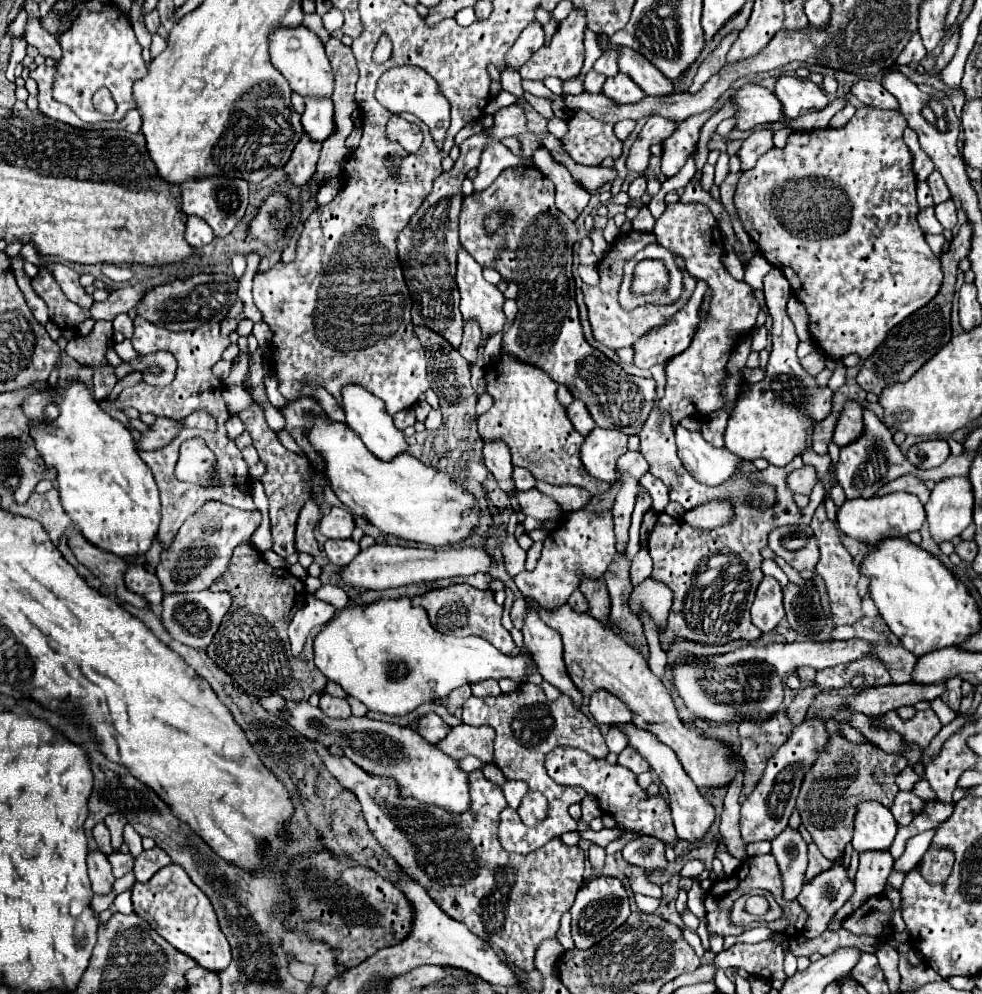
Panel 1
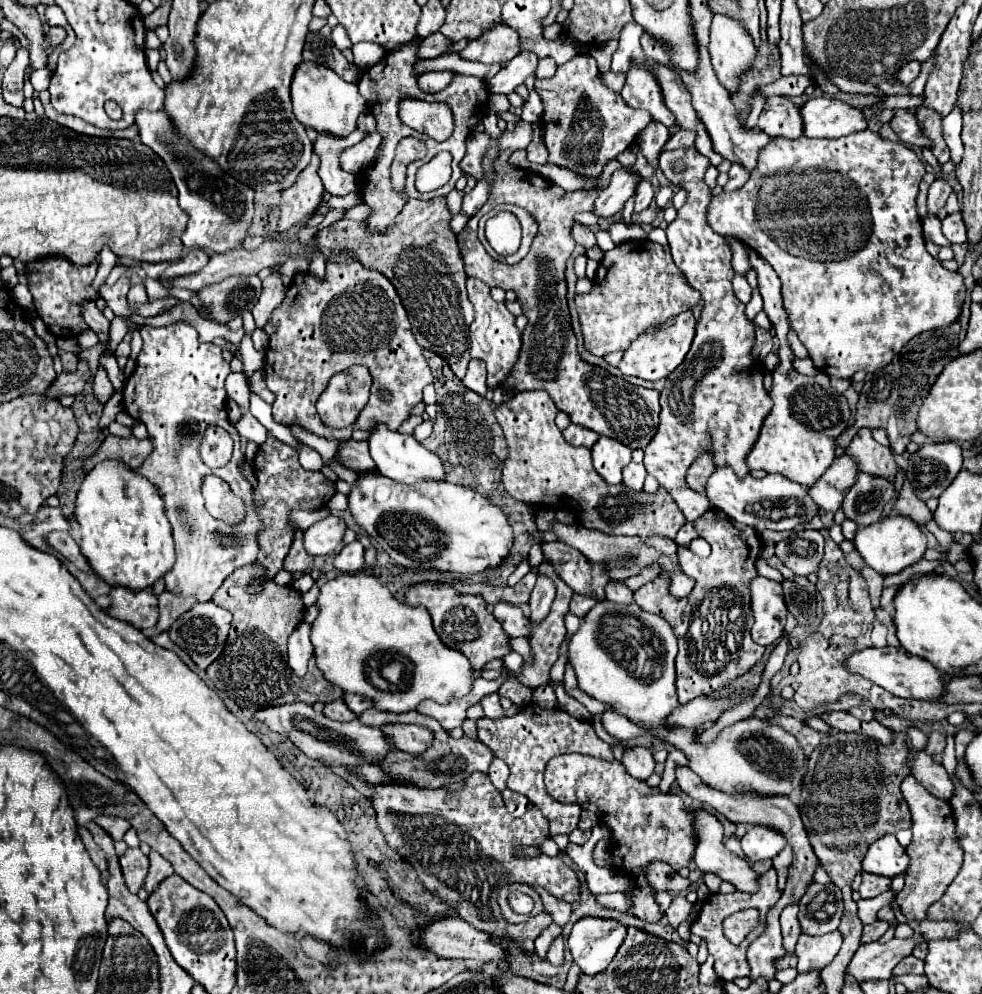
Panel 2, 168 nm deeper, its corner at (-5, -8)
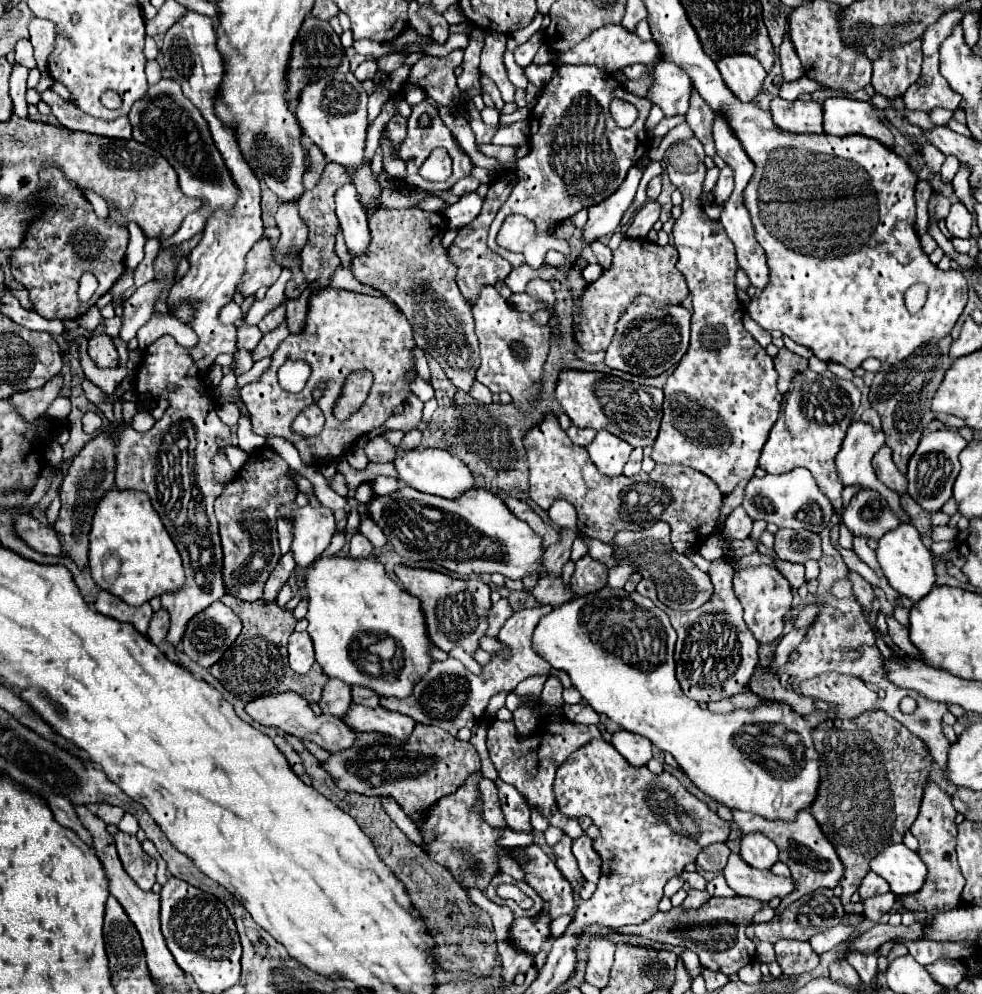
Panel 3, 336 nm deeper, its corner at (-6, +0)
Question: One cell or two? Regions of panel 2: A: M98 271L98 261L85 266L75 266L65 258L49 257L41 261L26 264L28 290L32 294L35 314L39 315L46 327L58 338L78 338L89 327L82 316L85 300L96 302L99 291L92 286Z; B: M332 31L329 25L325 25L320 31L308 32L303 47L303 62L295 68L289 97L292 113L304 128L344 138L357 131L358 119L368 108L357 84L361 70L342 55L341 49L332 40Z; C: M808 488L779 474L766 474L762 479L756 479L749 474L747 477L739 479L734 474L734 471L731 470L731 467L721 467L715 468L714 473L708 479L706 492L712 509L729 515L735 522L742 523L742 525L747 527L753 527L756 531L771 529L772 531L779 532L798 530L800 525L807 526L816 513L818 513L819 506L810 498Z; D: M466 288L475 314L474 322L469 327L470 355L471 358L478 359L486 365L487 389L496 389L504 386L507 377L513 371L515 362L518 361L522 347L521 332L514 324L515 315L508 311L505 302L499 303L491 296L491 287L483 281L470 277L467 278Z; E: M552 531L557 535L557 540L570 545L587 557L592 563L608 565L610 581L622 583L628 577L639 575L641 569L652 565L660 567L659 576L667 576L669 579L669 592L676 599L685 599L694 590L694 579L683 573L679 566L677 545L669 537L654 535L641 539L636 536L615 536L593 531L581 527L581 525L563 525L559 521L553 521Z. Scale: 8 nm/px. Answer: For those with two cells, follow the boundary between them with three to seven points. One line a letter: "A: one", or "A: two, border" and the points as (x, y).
A: one
B: two, border (303, 62), (310, 61), (329, 67), (346, 81), (356, 83)
C: one
D: one
E: one

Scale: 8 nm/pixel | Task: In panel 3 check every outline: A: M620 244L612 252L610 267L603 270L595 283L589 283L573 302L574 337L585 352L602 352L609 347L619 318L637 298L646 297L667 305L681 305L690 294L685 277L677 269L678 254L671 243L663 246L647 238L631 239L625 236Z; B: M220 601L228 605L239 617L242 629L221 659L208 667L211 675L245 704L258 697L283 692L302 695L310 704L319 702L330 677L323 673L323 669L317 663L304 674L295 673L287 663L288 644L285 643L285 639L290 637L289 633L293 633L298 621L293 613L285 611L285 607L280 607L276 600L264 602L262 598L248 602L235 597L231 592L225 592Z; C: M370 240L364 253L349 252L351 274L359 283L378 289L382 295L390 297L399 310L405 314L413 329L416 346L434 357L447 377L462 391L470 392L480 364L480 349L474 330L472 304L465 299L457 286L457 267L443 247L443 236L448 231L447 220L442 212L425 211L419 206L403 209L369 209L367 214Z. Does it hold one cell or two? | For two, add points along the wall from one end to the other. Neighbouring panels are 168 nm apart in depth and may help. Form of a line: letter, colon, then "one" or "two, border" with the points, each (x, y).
A: one
B: one
C: one

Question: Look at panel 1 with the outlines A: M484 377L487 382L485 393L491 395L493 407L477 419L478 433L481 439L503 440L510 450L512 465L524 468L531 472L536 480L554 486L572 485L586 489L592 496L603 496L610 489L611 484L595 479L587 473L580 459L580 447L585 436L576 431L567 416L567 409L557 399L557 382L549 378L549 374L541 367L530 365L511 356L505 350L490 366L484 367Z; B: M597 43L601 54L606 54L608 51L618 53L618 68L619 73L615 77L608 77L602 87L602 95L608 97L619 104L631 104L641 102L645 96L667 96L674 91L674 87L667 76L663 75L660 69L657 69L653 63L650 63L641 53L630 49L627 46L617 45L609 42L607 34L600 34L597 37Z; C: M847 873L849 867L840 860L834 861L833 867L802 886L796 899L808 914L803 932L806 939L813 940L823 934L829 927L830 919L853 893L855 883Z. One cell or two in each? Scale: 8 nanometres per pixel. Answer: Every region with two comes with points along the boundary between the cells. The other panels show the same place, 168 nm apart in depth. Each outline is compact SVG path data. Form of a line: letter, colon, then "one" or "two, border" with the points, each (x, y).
A: one
B: two, border (620, 72), (624, 72), (645, 95)
C: one

